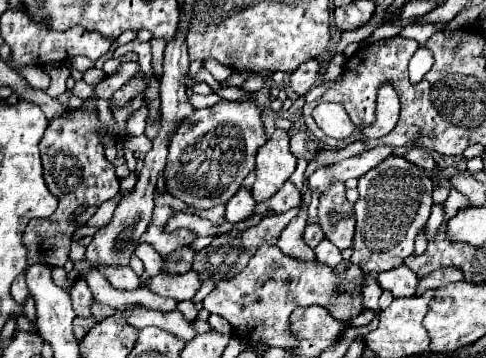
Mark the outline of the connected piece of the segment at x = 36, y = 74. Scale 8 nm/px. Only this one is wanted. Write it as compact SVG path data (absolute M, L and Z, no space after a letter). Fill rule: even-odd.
M25 65L19 69L19 73L27 79L31 87L37 89L47 89L49 87L49 75L39 67L39 65Z

